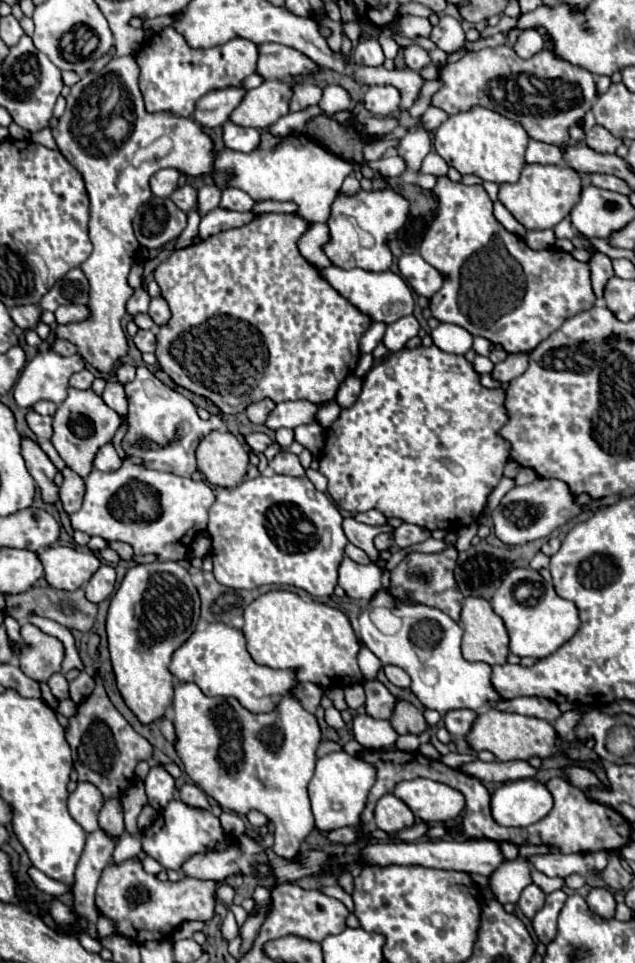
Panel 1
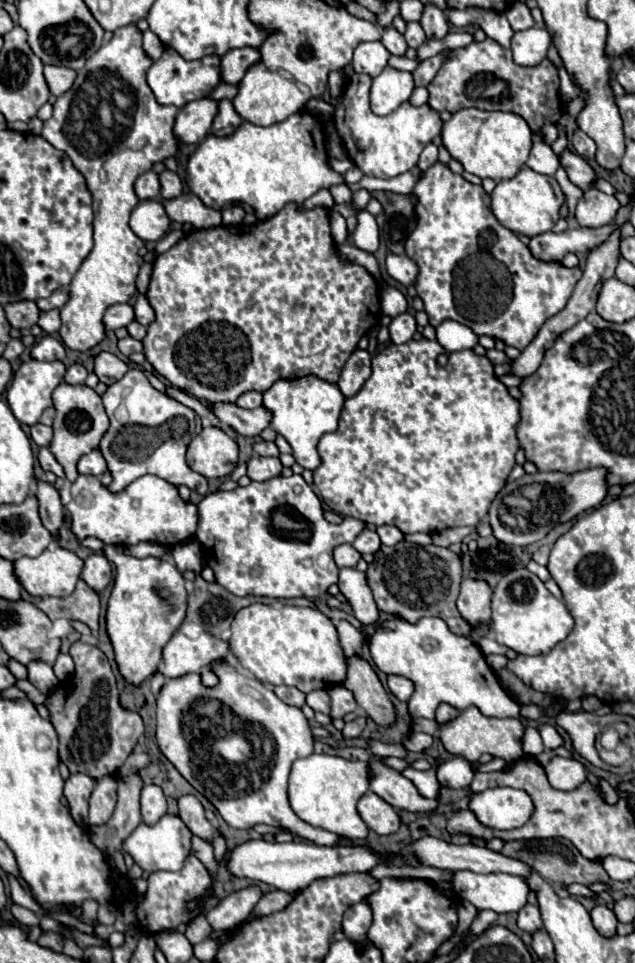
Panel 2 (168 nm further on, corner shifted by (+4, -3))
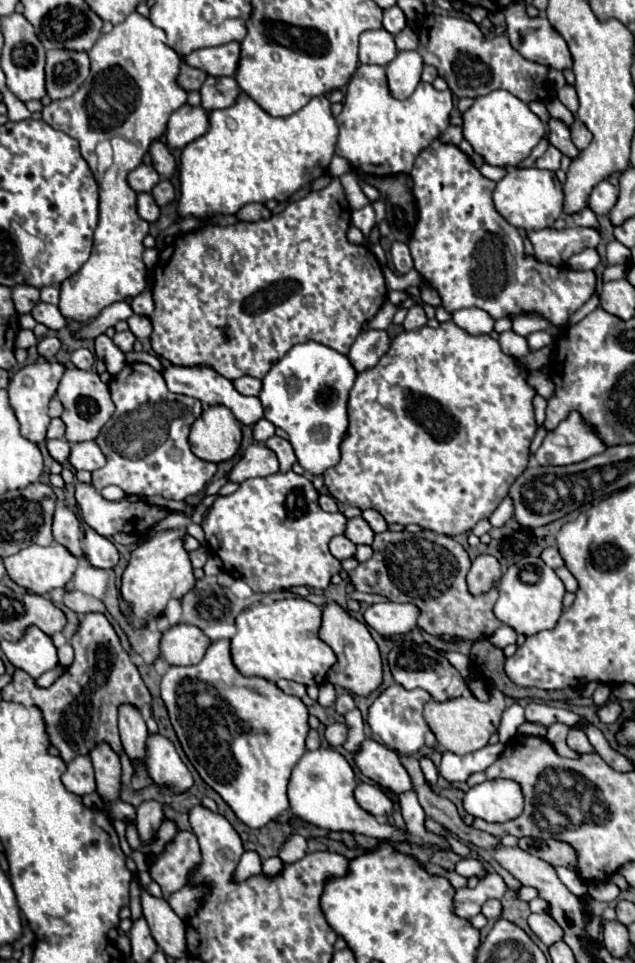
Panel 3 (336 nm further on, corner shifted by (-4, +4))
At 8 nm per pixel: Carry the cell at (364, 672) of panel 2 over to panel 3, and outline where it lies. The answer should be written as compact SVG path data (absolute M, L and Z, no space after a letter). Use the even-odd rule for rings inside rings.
M328 603L324 607L324 621L320 627L320 639L324 639L332 651L336 653L336 665L330 673L330 683L334 687L344 687L360 697L368 697L382 685L382 659L376 641L368 633L366 625L356 621L350 613L346 613L338 603Z

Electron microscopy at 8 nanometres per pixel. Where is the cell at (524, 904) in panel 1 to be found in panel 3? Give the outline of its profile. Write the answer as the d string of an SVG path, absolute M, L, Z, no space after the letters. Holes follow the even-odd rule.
M532 913L528 917L528 925L544 945L552 945L562 939L560 925L556 925L556 921L548 913Z

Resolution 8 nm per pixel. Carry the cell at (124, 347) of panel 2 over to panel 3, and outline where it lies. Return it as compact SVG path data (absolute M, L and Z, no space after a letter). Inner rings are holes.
M124 331L124 333L116 333L112 341L114 341L116 345L120 345L120 349L122 349L124 353L130 353L130 351L132 351L132 345L134 345L134 341L136 341L136 337L134 337L132 331Z

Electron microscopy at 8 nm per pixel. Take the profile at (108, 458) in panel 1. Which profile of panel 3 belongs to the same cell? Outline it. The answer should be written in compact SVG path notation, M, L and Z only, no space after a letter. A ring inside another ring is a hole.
M90 441L90 443L80 443L80 445L72 445L72 453L70 453L70 463L76 471L86 469L86 471L94 471L106 465L106 457L100 451L100 447Z

